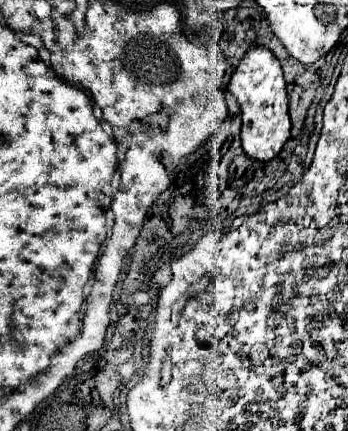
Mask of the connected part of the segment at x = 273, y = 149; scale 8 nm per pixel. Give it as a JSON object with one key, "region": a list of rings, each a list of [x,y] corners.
{"region":[[[253,46],[239,60],[239,66],[231,74],[227,90],[237,98],[241,106],[241,118],[243,118],[241,142],[243,142],[245,154],[261,162],[275,158],[291,136],[289,132],[291,120],[287,112],[289,100],[287,100],[287,90],[285,90],[285,80],[283,80],[279,60],[265,46]]]}

